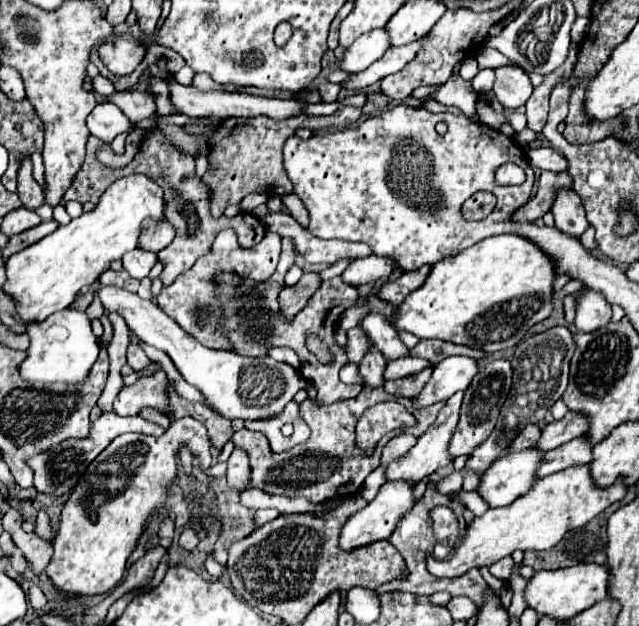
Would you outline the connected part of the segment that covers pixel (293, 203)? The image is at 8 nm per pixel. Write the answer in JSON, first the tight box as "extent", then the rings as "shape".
{"extent":[284,193,310,227],"shape":[[[290,193],[290,195],[288,195],[288,197],[284,197],[284,199],[288,199],[288,203],[284,201],[284,205],[288,207],[290,215],[292,215],[292,217],[302,225],[302,227],[306,227],[306,225],[310,223],[310,217],[308,217],[308,211],[306,211],[304,203],[298,199],[298,195]]]}

